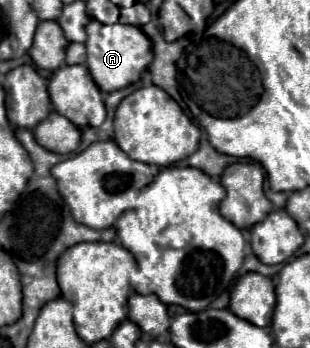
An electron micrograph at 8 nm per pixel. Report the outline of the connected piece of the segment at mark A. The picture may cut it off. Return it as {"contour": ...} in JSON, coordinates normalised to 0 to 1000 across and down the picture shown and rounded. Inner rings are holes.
{"contour":[[[290,57],[290,69],[277,75],[277,98],[284,155],[277,190],[329,264],[368,264],[368,259],[387,259],[445,236],[458,207],[490,178],[490,161],[497,161],[490,121],[445,75],[419,75],[419,69],[342,75],[310,57]]]}

